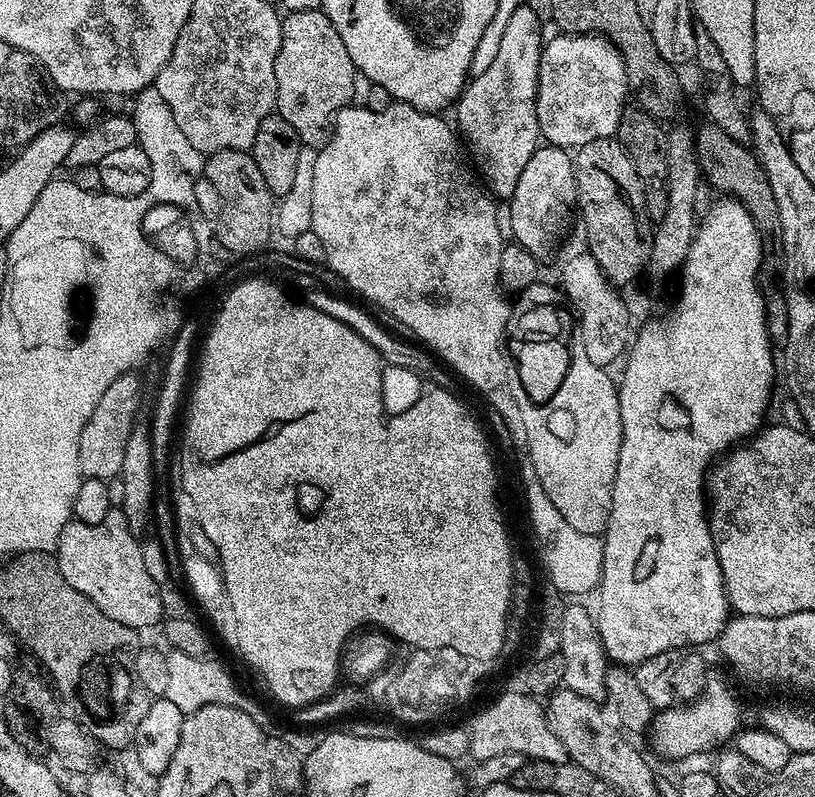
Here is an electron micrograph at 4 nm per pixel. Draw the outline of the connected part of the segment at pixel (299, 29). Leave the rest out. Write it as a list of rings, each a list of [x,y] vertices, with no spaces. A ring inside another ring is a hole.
[[[316,8],[289,12],[280,25],[282,42],[274,62],[274,78],[278,82],[276,112],[294,126],[294,134],[298,134],[303,147],[319,150],[330,142],[336,115],[352,104],[356,67],[325,12]]]

